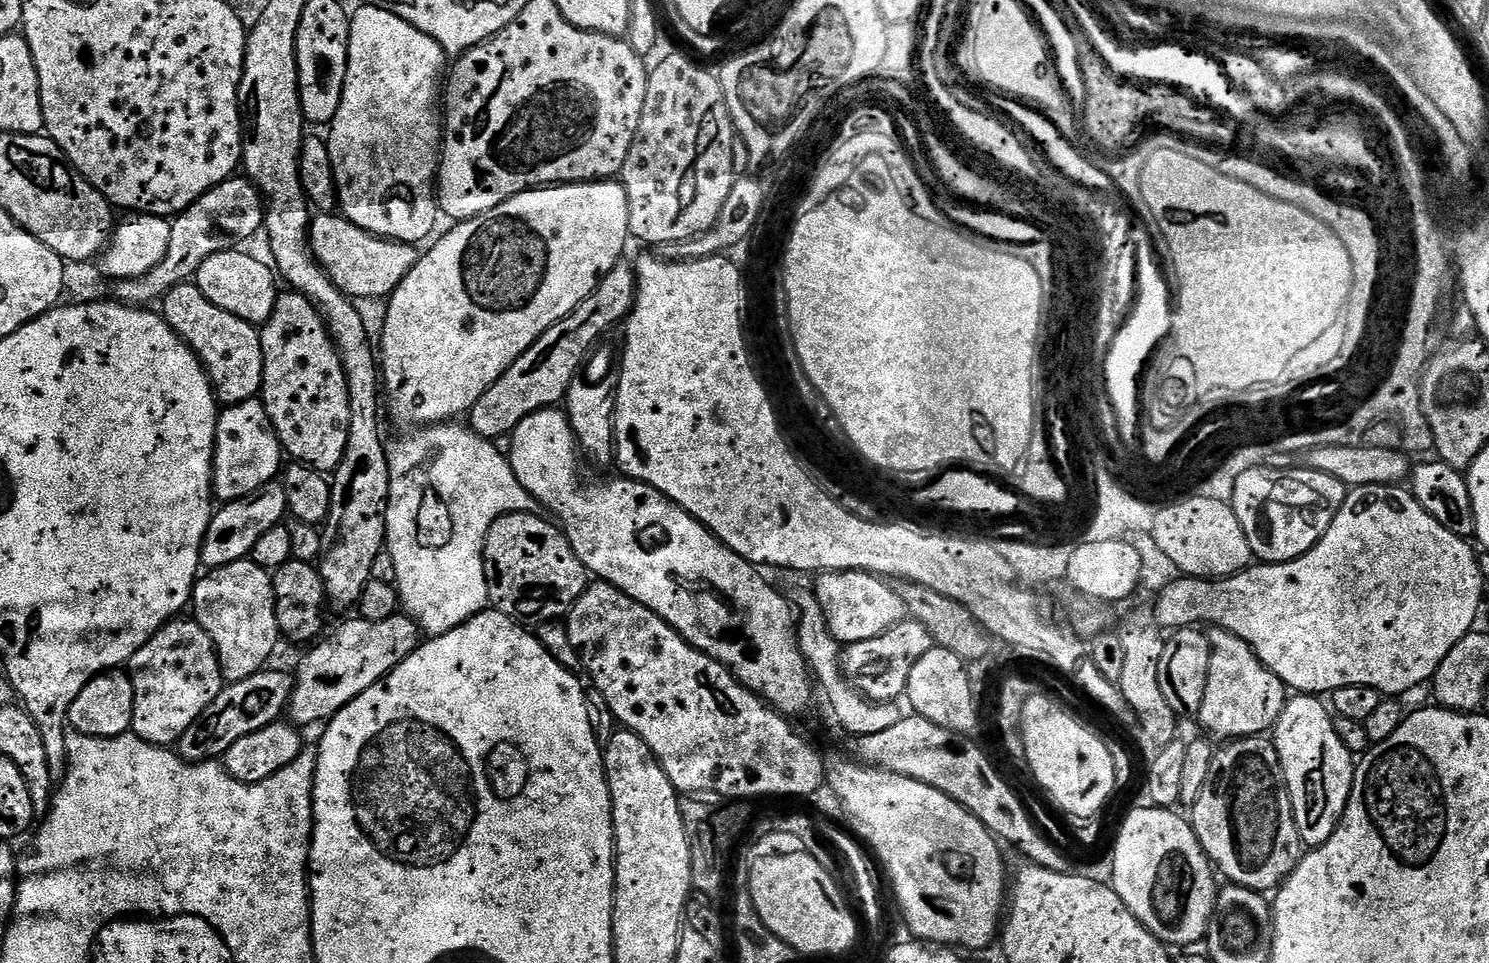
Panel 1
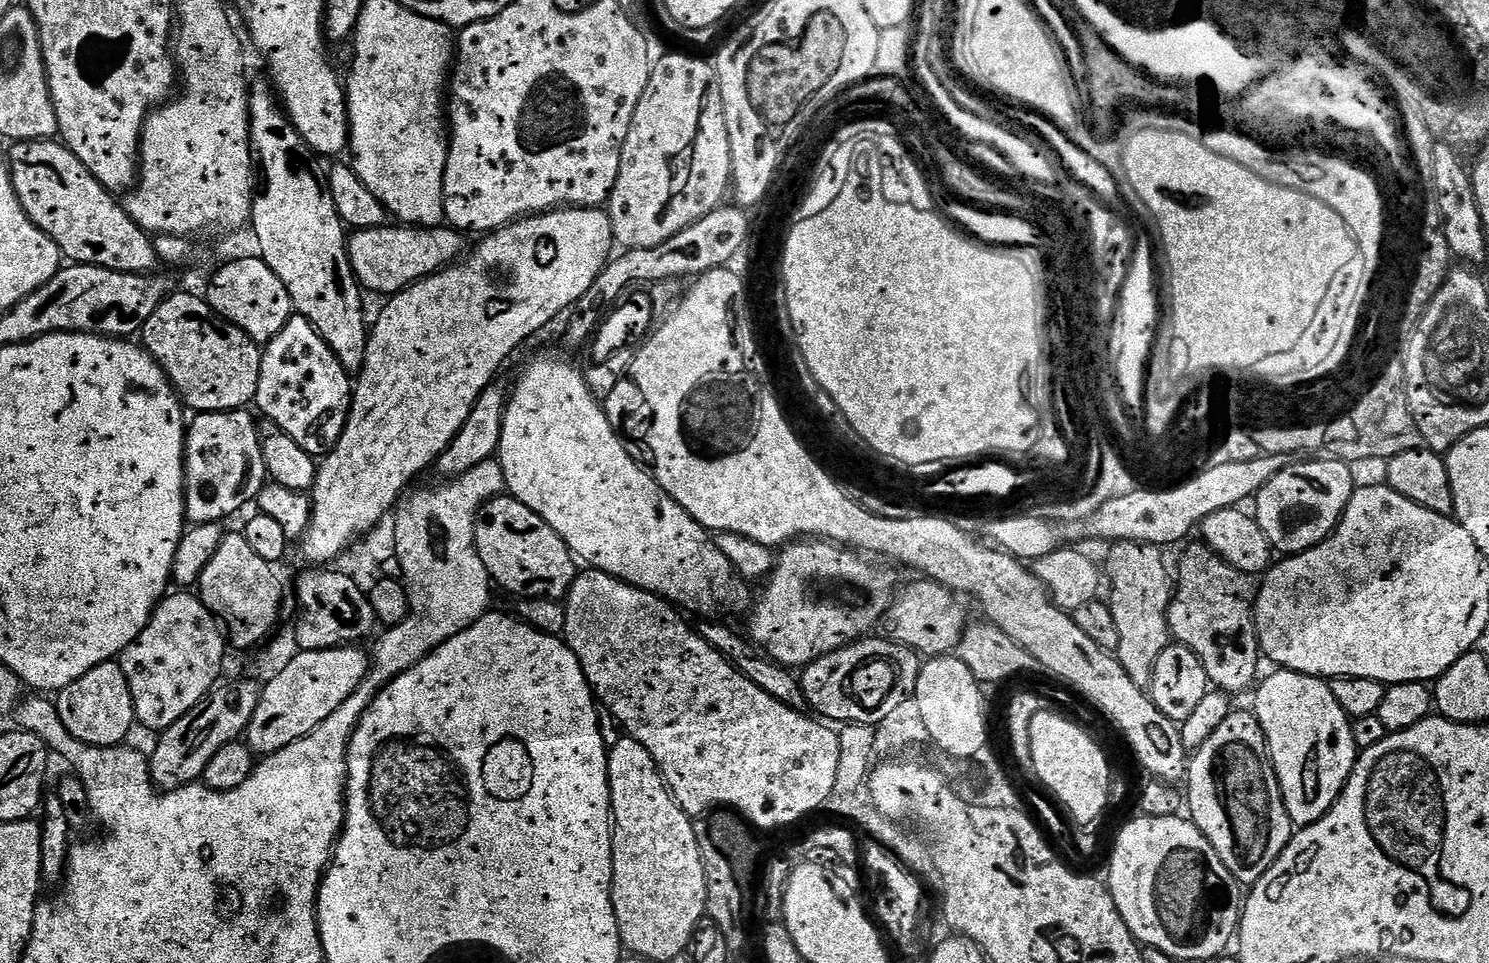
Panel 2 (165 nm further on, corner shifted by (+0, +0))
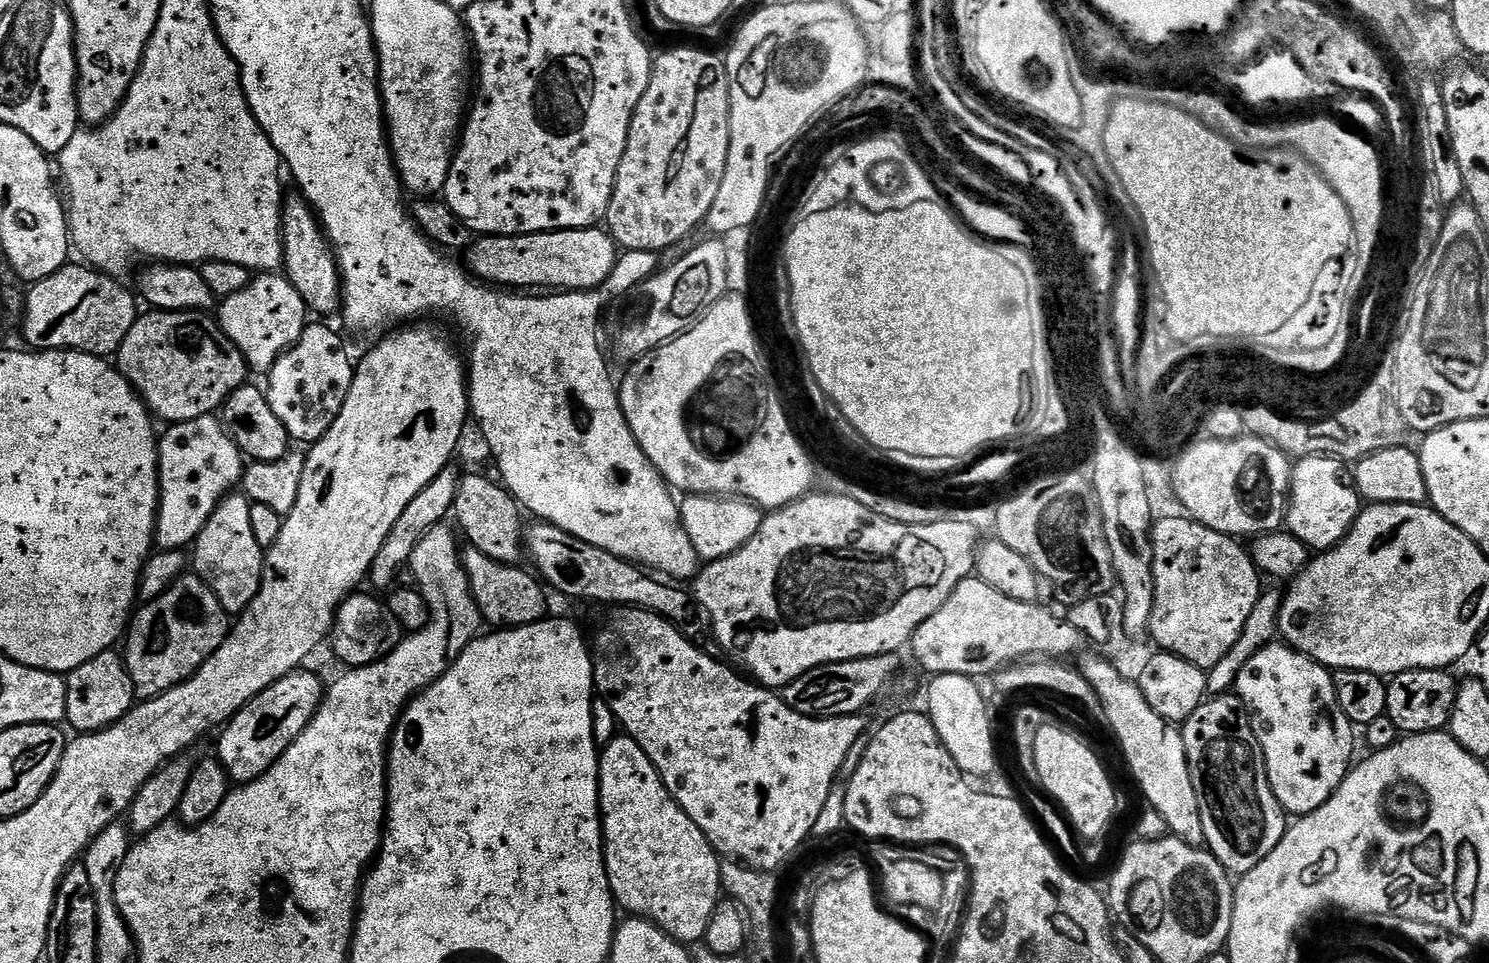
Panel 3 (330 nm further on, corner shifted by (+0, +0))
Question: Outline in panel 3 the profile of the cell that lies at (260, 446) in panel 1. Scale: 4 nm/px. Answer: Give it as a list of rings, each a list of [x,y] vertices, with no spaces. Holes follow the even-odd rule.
[[[215,415],[181,420],[173,423],[169,428],[172,429],[164,437],[161,435],[158,440],[160,498],[156,509],[154,540],[161,549],[180,550],[185,547],[183,544],[191,545],[195,541],[221,500],[241,483],[246,464],[242,459],[240,448],[228,436],[223,423]]]

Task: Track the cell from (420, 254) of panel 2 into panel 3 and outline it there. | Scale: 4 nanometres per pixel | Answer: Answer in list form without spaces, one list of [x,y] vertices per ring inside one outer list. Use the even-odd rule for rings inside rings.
[[[603,227],[571,228],[557,232],[535,232],[521,236],[485,236],[473,239],[466,249],[466,268],[477,281],[508,290],[596,290],[614,270],[618,245]]]

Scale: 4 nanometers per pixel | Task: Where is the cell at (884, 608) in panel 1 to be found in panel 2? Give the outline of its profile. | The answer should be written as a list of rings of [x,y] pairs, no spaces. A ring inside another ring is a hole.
[[[920,578],[917,584],[910,585],[893,599],[892,607],[882,617],[883,635],[905,648],[915,650],[924,658],[947,656],[959,645],[964,629],[970,623],[963,602],[951,588],[945,588],[935,580]]]

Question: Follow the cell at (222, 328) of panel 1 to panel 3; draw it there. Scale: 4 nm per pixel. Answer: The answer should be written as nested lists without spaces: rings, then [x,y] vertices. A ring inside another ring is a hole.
[[[152,310],[134,322],[130,334],[120,343],[118,367],[141,400],[157,417],[179,422],[199,416],[211,416],[228,399],[229,394],[241,388],[249,379],[250,369],[244,355],[233,340],[220,329],[211,315],[202,312],[161,312]]]

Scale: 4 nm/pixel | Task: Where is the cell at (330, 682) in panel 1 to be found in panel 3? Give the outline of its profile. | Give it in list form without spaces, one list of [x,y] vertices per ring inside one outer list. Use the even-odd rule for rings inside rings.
[[[303,670],[286,674],[281,680],[275,680],[269,688],[259,692],[228,721],[219,733],[218,759],[228,773],[229,781],[257,780],[295,742],[298,734],[306,730],[306,726],[320,709],[320,702],[326,695],[325,685],[320,685],[320,682],[322,680],[319,675]]]

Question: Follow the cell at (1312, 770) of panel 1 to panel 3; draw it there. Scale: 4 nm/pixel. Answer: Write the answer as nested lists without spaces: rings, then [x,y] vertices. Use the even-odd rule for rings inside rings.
[[[1283,642],[1266,645],[1236,679],[1235,695],[1254,717],[1256,737],[1264,751],[1268,781],[1285,813],[1299,818],[1318,810],[1353,767],[1354,726],[1338,706],[1333,673]]]

